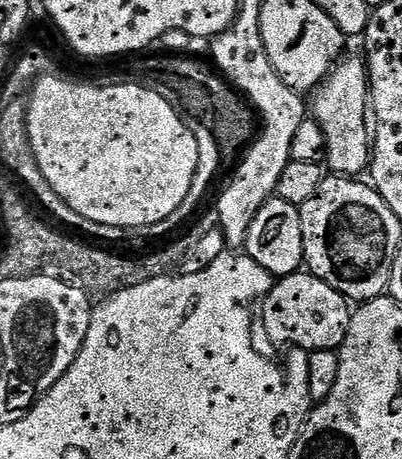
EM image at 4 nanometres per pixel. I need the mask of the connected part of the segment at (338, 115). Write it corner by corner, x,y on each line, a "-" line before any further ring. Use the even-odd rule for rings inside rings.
361,58
339,62
338,66
327,75
326,80
316,88
312,98
312,117
324,129
326,138
325,162
330,162
331,172
347,177
358,177
369,168
372,158
372,131
368,126
368,100
370,98
370,85
366,73
366,64

